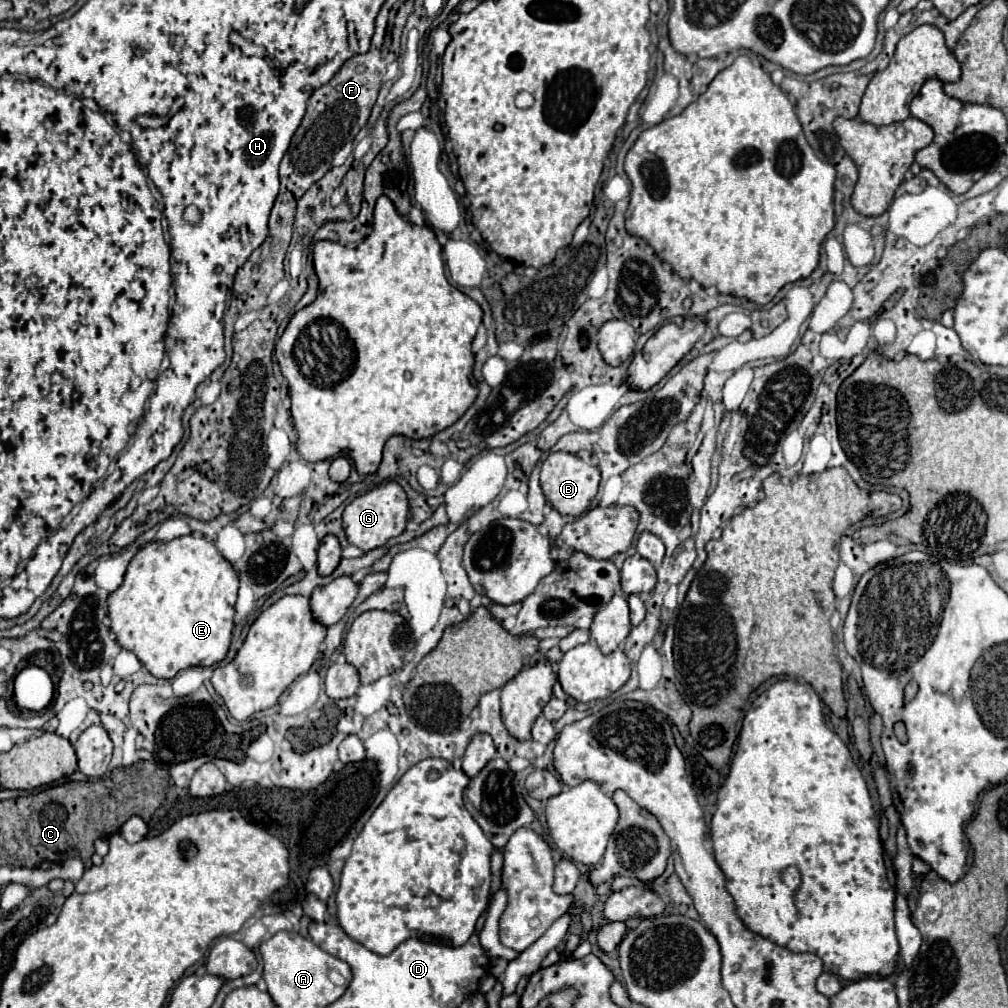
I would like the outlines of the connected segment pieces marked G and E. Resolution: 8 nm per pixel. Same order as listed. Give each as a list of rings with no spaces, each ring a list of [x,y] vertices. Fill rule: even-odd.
[[[391,481],[353,499],[343,511],[343,529],[351,545],[359,547],[361,551],[371,551],[375,547],[381,547],[387,539],[401,535],[405,531],[407,517],[409,517],[407,495],[397,483]]]
[[[191,533],[169,543],[151,541],[135,553],[129,561],[125,581],[107,599],[111,631],[117,635],[117,643],[133,651],[151,675],[169,681],[183,669],[209,667],[225,659],[231,643],[237,587],[237,571],[203,535]]]

